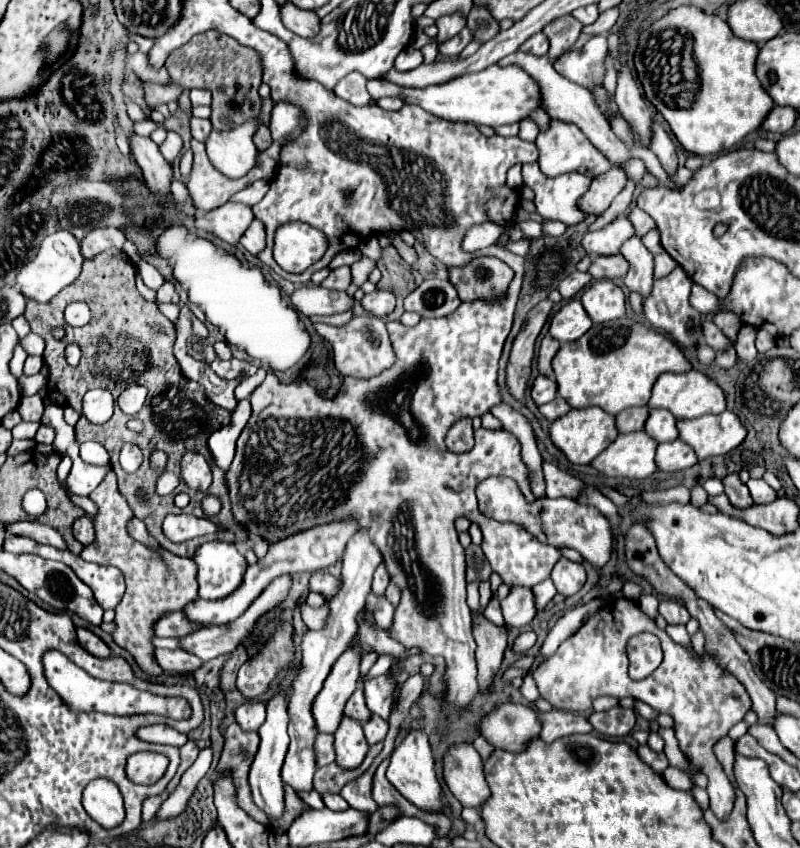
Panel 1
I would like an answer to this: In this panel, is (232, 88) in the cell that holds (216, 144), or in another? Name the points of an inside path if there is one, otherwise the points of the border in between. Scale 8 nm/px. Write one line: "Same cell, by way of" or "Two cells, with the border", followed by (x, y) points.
Two cells, with the border (213, 129), (219, 131), (234, 129), (235, 127), (245, 124), (247, 121), (250, 121), (251, 119), (257, 120)

